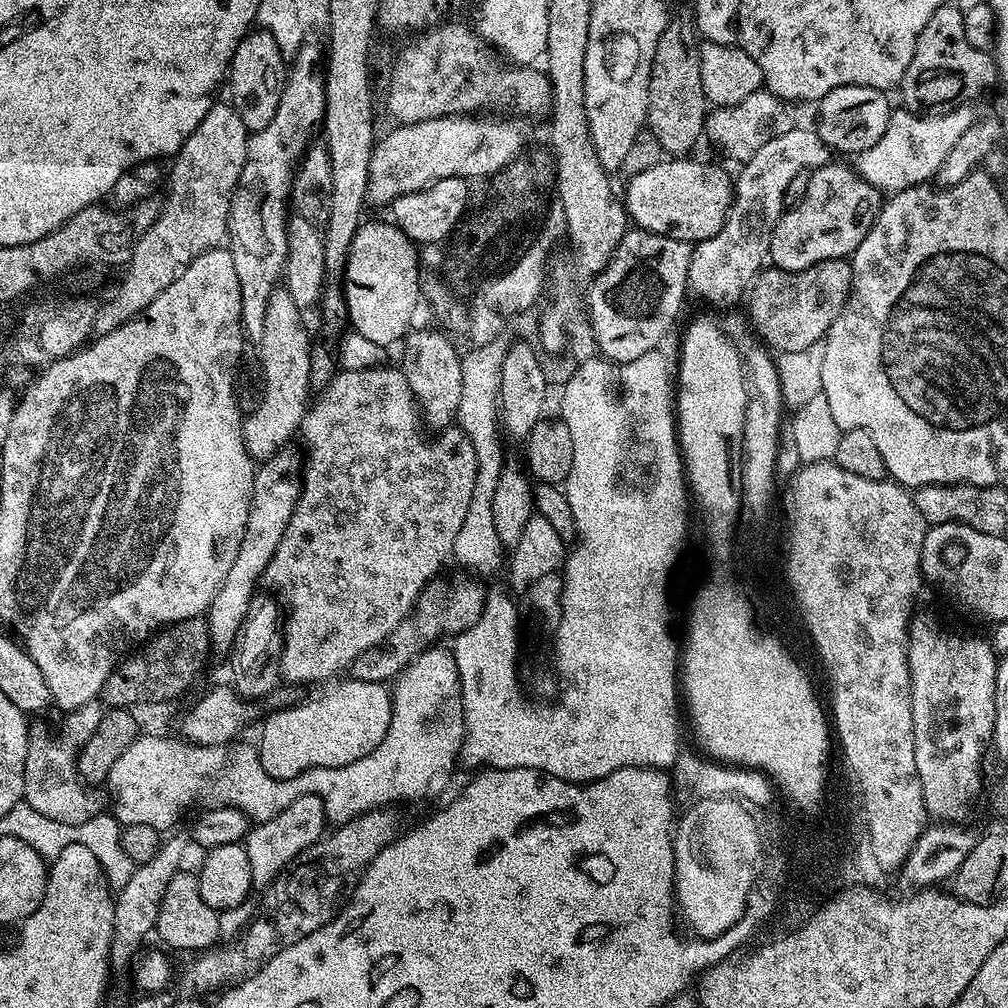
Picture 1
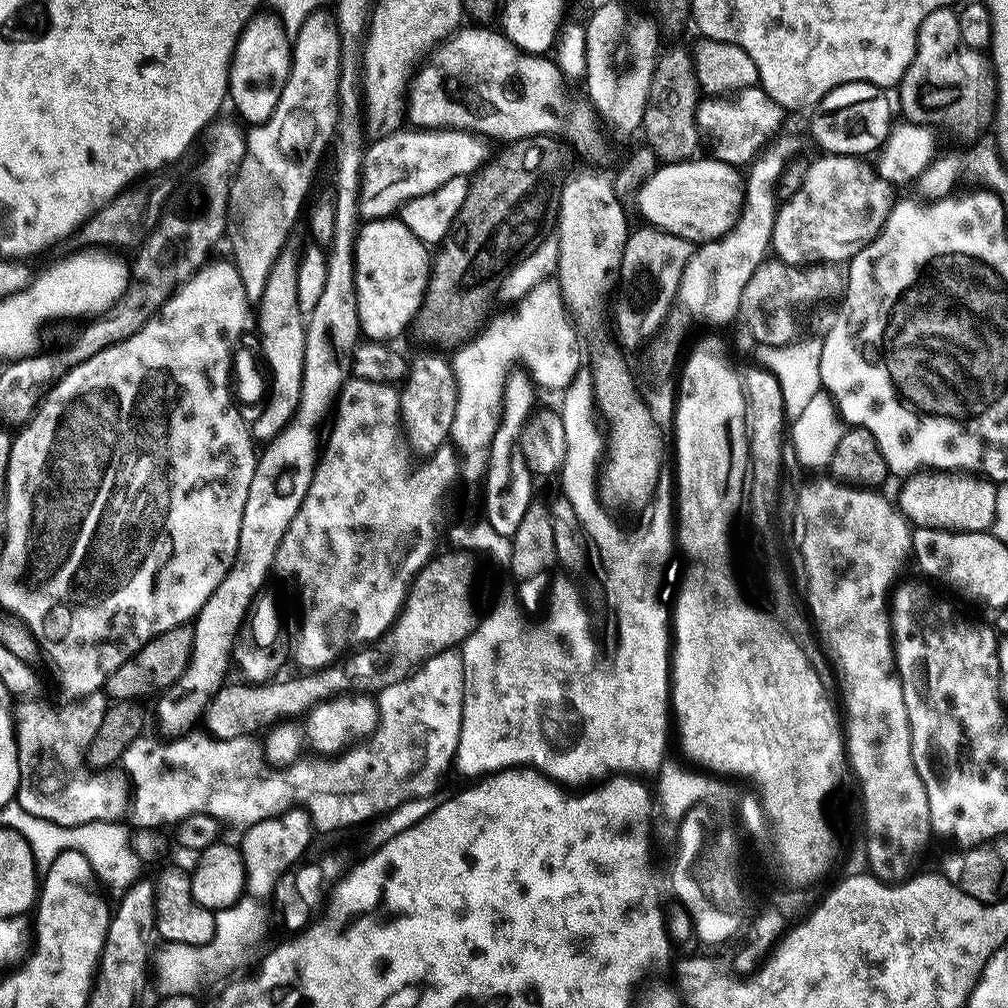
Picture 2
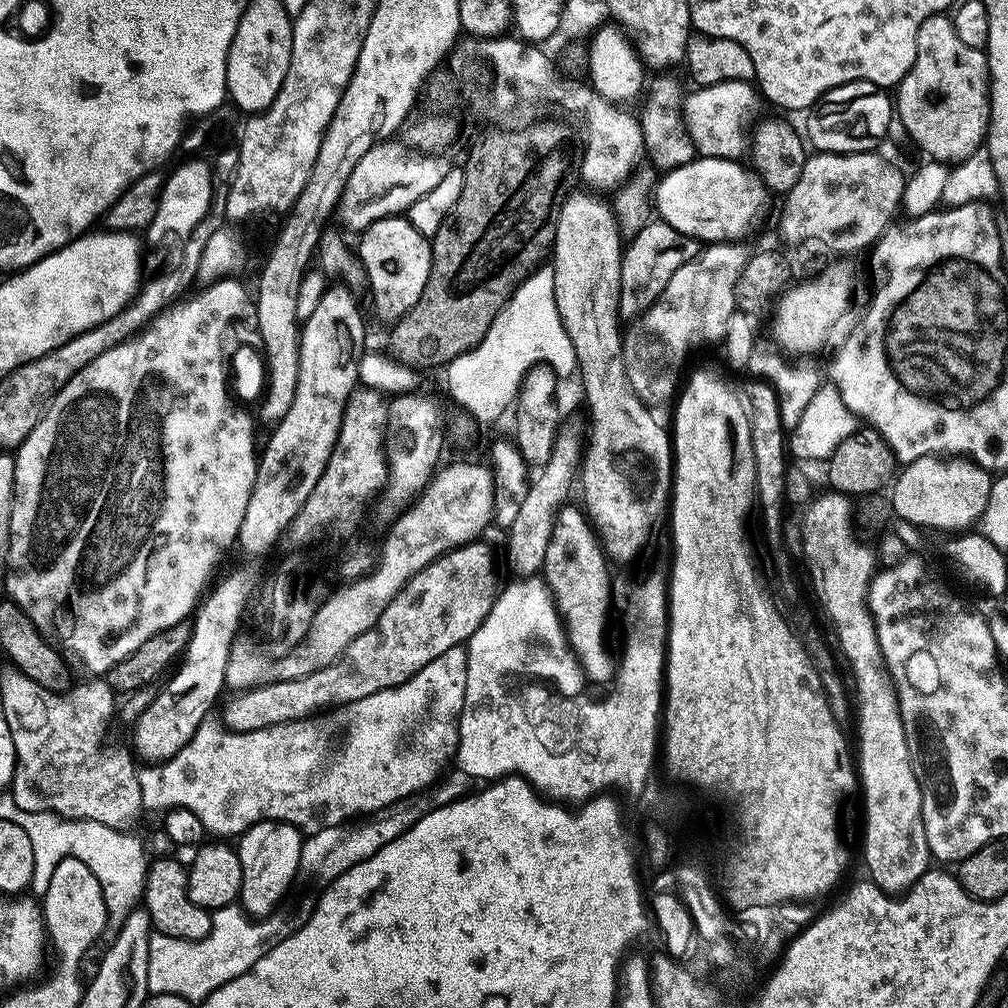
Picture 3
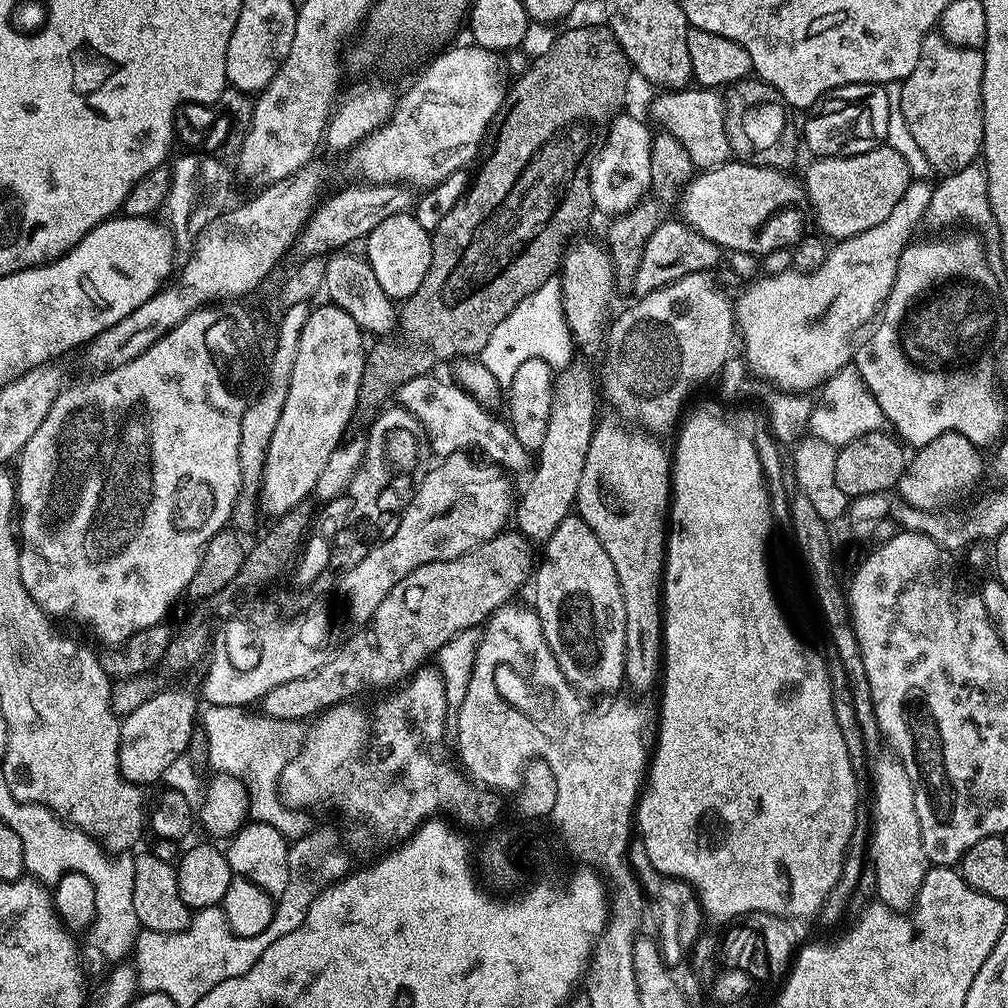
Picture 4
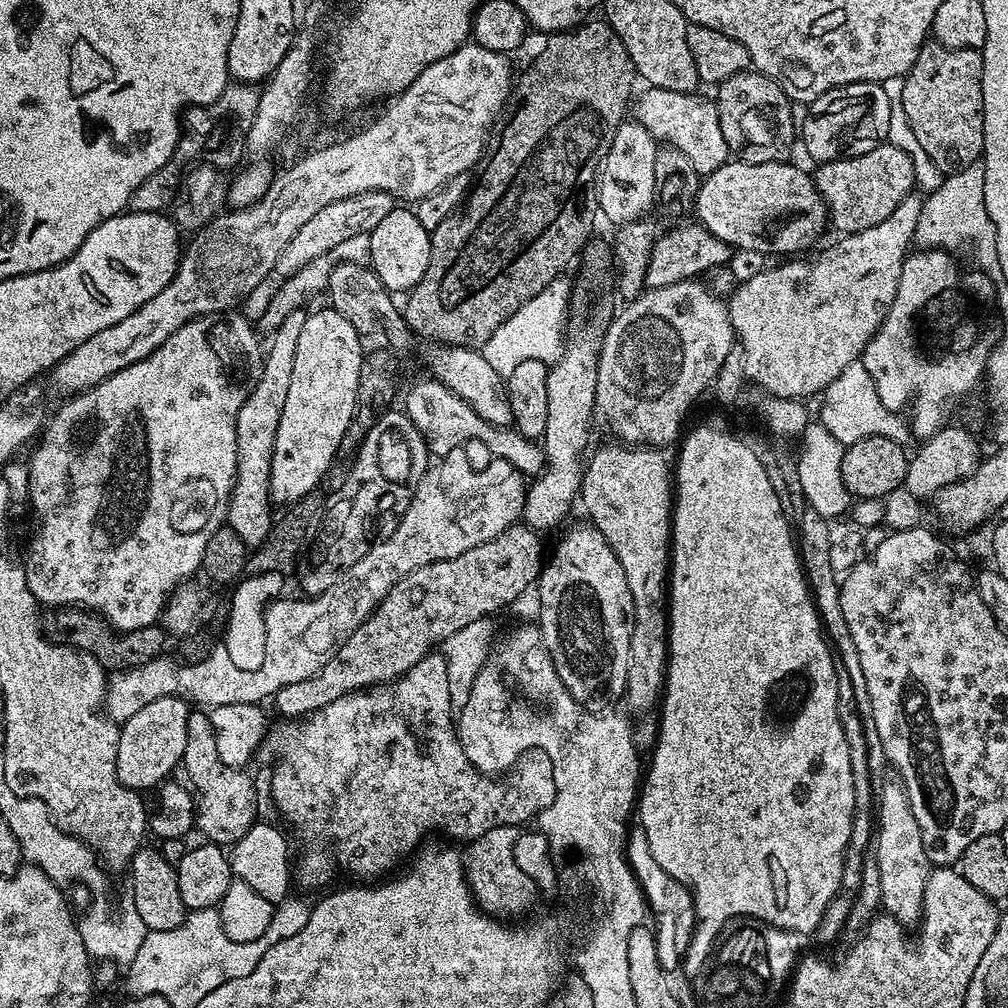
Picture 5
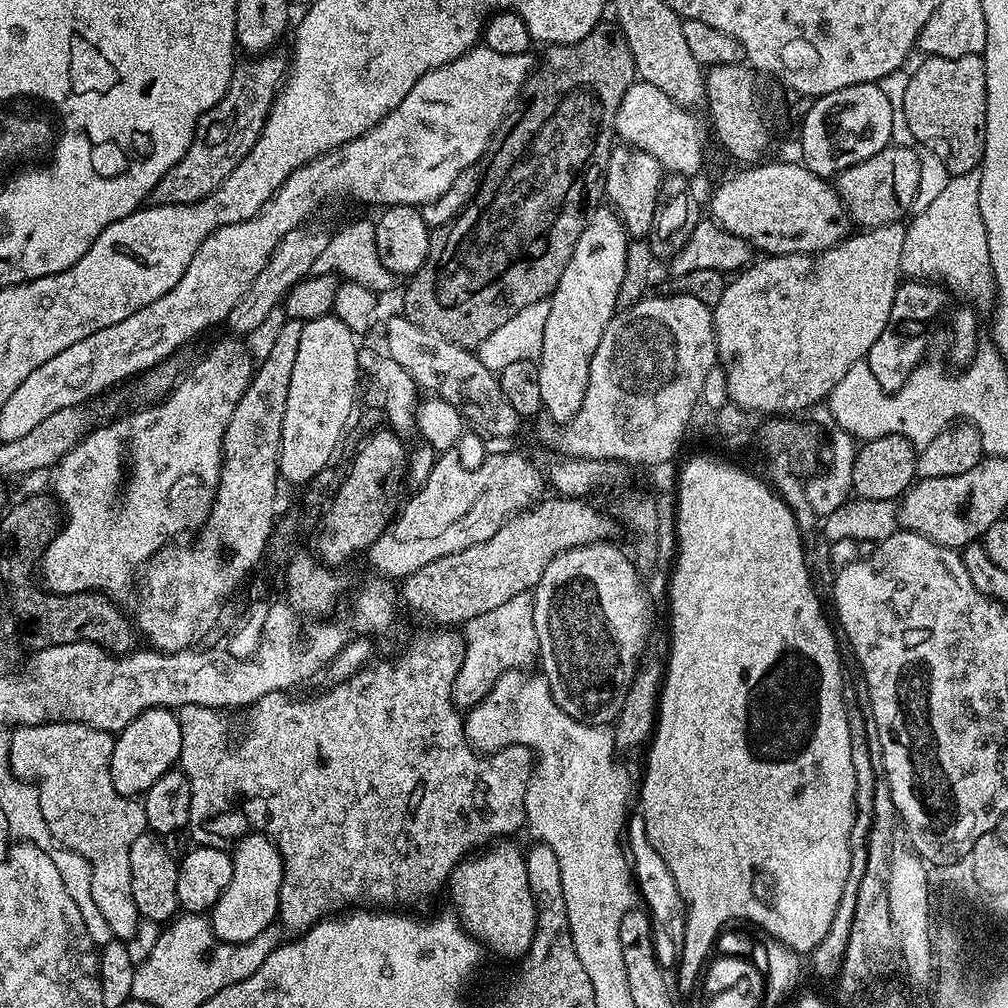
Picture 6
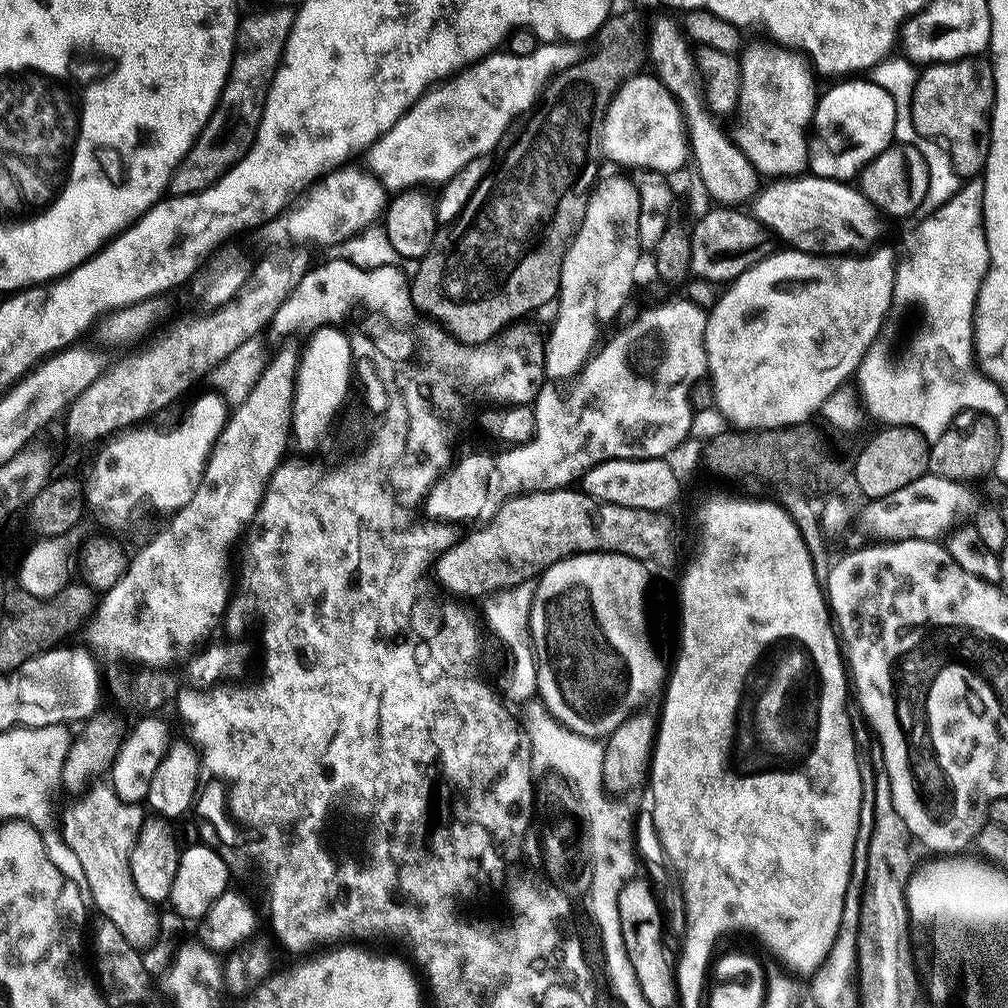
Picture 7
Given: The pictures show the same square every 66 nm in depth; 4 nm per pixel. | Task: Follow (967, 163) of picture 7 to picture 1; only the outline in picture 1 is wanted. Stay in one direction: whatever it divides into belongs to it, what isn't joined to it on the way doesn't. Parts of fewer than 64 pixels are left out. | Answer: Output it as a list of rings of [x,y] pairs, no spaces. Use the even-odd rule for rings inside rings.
[[[945,2],[934,14],[930,14],[930,22],[922,30],[916,43],[914,58],[910,58],[910,66],[906,66],[904,78],[898,85],[898,92],[904,95],[903,107],[917,114],[928,114],[933,110],[948,110],[965,102],[975,101],[975,96],[983,88],[988,88],[998,80],[998,69],[992,52],[979,52],[966,42],[966,30],[962,30],[964,14],[955,3]]]

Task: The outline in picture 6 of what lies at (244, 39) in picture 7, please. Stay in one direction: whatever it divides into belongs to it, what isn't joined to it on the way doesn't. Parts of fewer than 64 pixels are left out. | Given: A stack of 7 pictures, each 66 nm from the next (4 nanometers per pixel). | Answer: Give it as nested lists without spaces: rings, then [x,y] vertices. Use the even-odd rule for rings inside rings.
[[[260,54],[255,58],[248,58],[248,61],[237,63],[232,69],[232,77],[228,83],[228,89],[222,99],[219,100],[211,110],[202,117],[203,123],[208,125],[197,127],[196,137],[192,140],[192,145],[186,150],[184,157],[174,165],[168,173],[154,186],[150,195],[152,204],[193,204],[199,200],[205,200],[212,195],[218,186],[250,154],[254,142],[258,142],[260,131],[264,128],[264,123],[268,117],[268,112],[272,108],[272,102],[276,99],[276,93],[281,87],[286,75],[286,60],[276,54]]]

